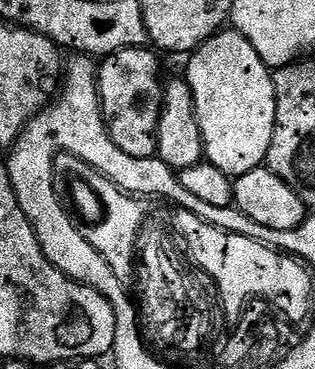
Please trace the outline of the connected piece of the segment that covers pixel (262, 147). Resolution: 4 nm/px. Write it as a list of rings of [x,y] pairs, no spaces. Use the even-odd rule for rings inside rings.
[[[232,27],[213,35],[187,61],[186,80],[192,89],[206,160],[233,179],[261,168],[268,160],[270,139],[274,139],[276,126],[273,70]]]

